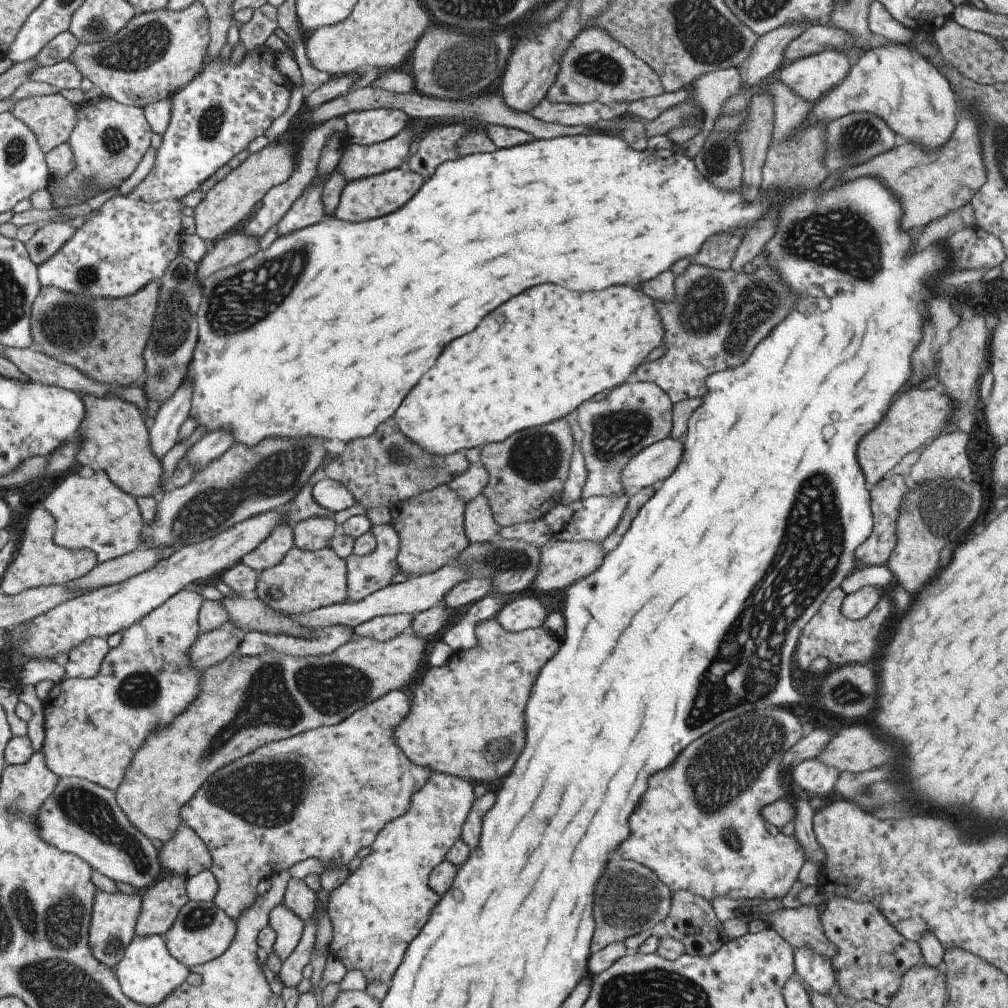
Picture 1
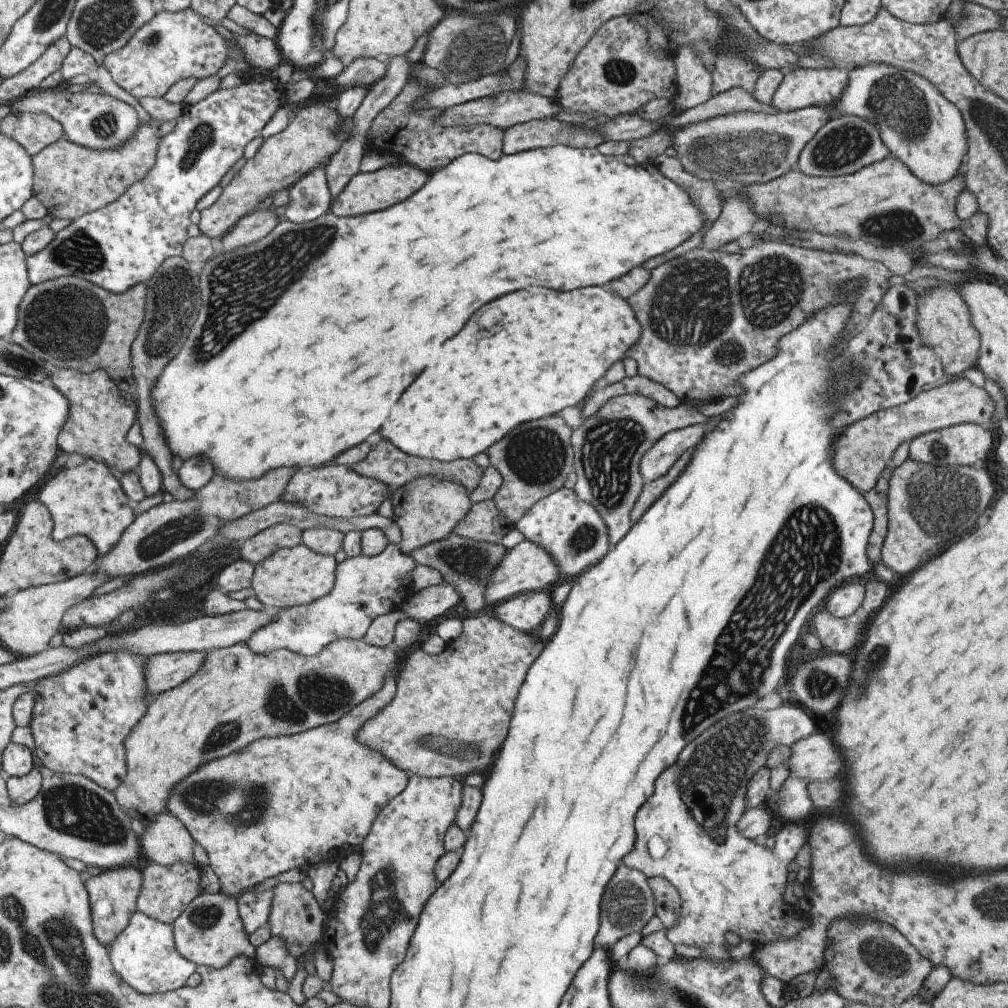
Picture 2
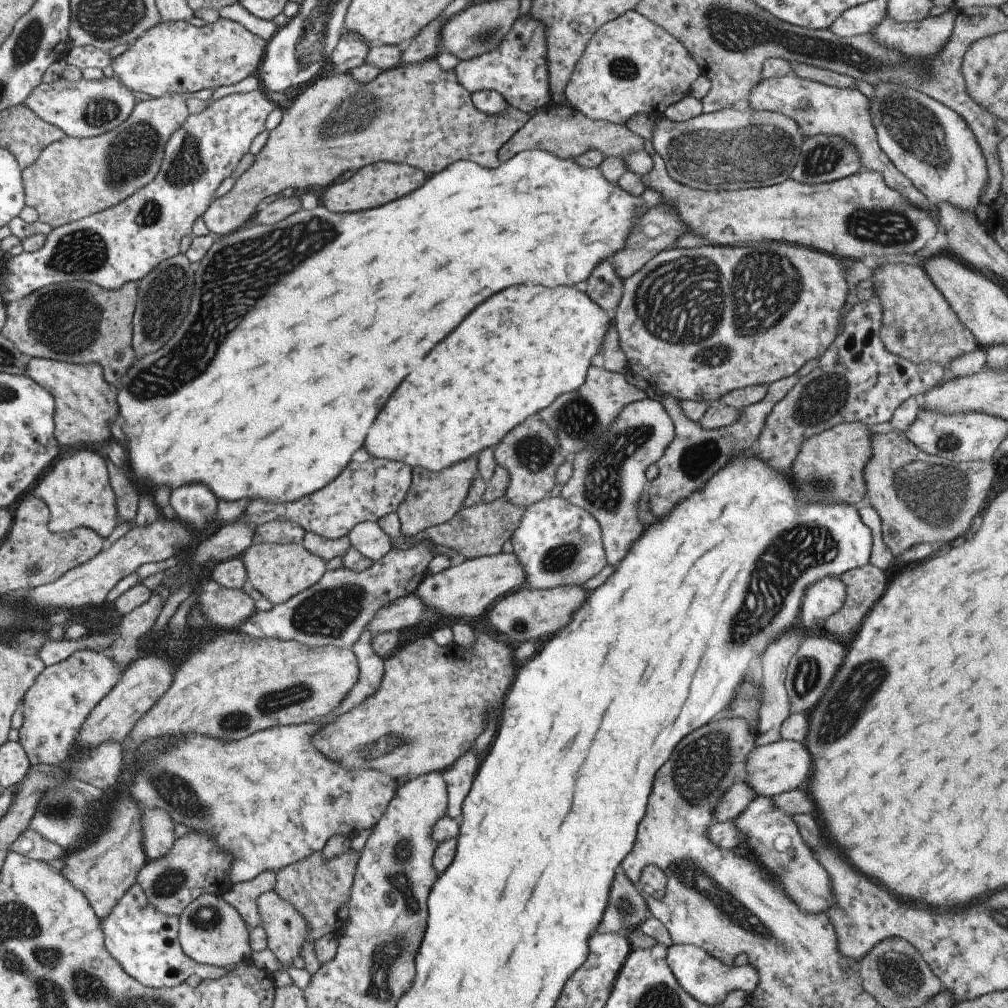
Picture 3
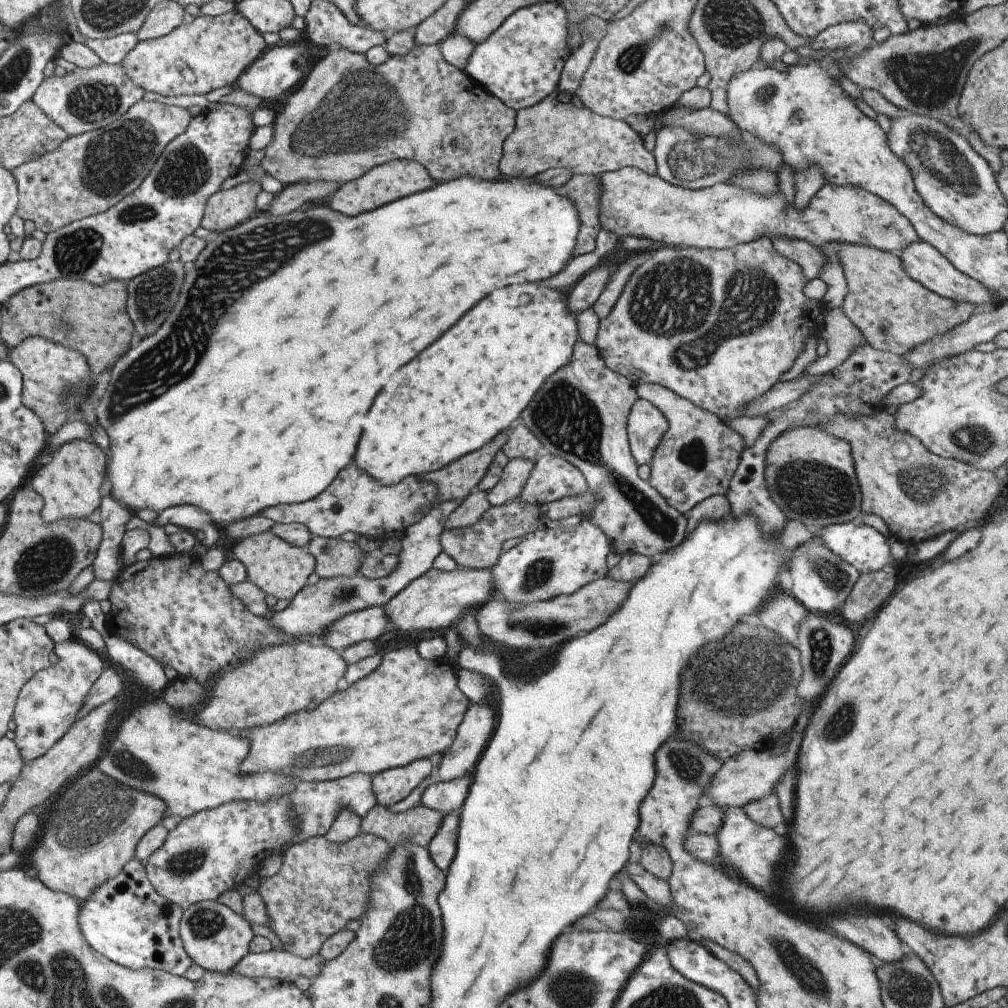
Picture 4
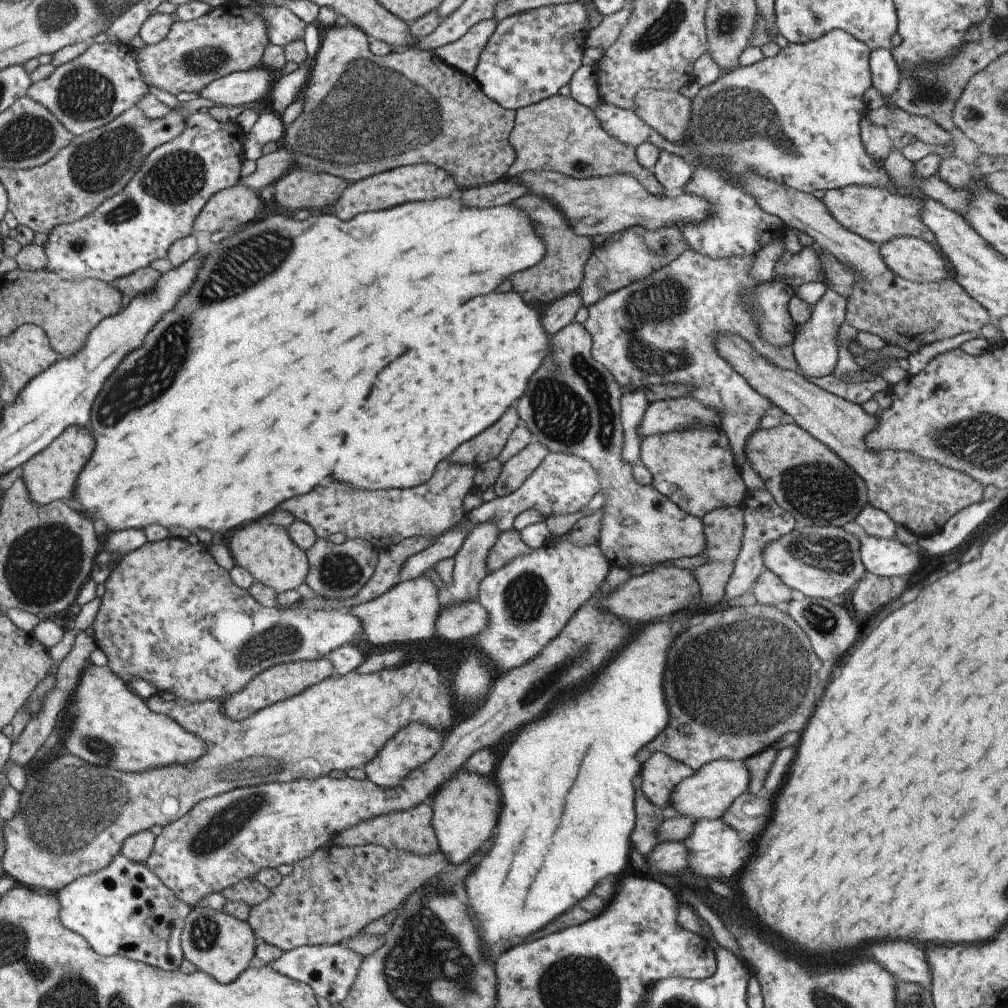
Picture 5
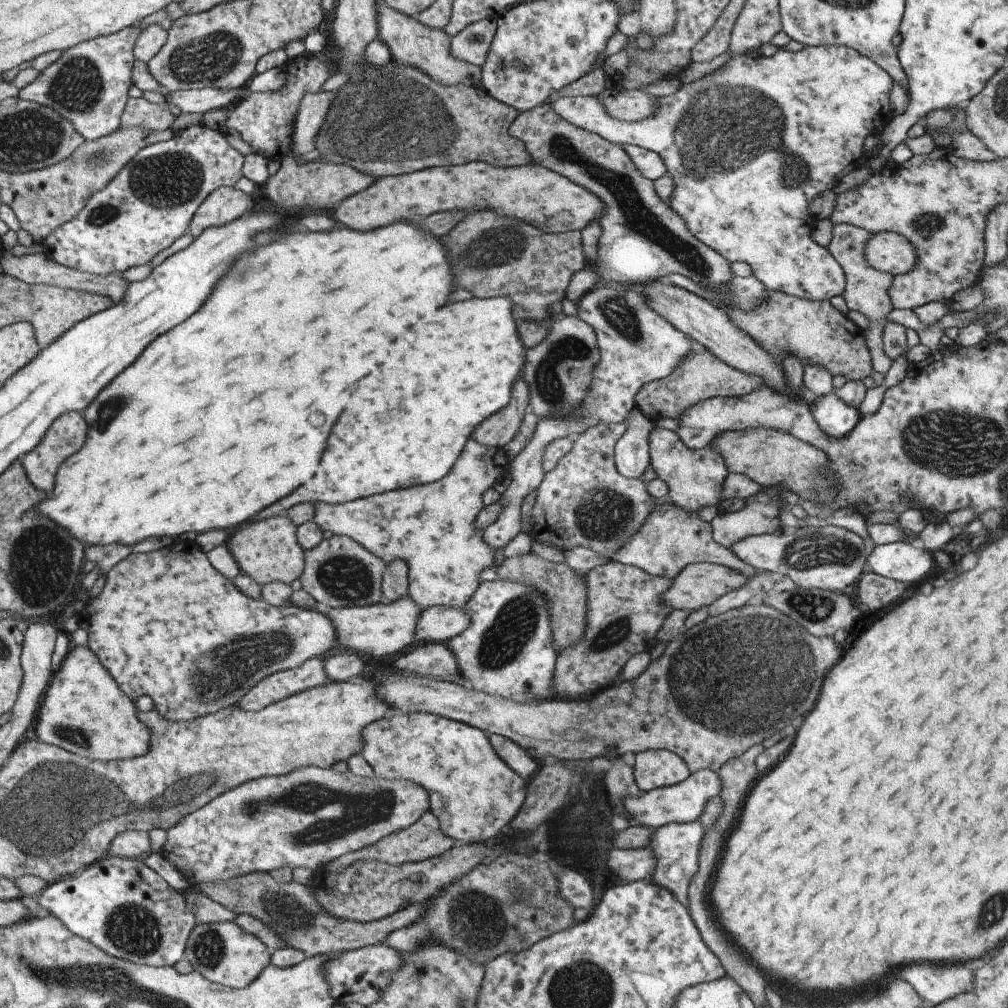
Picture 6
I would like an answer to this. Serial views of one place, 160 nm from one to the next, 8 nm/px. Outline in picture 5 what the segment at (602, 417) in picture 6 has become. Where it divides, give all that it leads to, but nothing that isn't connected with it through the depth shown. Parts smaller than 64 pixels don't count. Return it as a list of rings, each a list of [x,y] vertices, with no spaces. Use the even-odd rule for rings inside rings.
[[[687,248],[675,260],[669,261],[659,270],[640,281],[635,281],[626,287],[610,292],[598,298],[586,309],[587,318],[583,322],[584,329],[590,334],[592,347],[591,356],[609,371],[613,380],[619,385],[621,392],[635,390],[643,386],[653,386],[659,383],[673,383],[687,387],[684,397],[693,397],[699,404],[713,409],[720,416],[720,428],[728,438],[733,464],[741,474],[740,469],[745,461],[743,445],[745,438],[759,427],[761,416],[775,410],[764,396],[753,390],[740,374],[730,368],[730,364],[722,359],[715,350],[713,339],[723,331],[745,339],[768,362],[778,367],[799,373],[791,347],[773,348],[756,333],[756,325],[742,304],[740,294],[743,289],[760,283],[747,276],[753,257],[723,257],[712,259]],[[493,518],[472,525],[469,530],[459,550],[452,557],[454,560],[454,565],[451,569],[453,584],[446,586],[438,593],[438,600],[440,601],[441,607],[443,605],[450,607],[451,605],[459,604],[467,599],[476,600],[478,582],[489,572],[489,570],[486,569],[486,558],[489,551],[493,548],[501,530],[498,529]]]

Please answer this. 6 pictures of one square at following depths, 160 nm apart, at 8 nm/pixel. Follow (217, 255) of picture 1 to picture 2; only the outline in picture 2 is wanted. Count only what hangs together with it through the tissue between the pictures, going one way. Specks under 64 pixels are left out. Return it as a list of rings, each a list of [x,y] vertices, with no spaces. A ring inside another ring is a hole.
[[[273,207],[267,210],[255,209],[243,216],[225,235],[221,236],[221,252],[256,242],[264,238],[281,219],[275,214]]]

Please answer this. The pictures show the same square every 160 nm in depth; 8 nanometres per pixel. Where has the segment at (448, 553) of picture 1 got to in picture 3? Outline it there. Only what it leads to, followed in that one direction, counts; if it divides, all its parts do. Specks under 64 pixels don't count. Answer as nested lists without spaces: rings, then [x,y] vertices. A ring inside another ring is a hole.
[[[477,456],[456,462],[436,473],[412,468],[410,474],[410,485],[406,490],[405,498],[395,511],[400,522],[400,534],[404,538],[423,532],[425,528],[447,522],[469,502],[468,491],[472,486],[472,480],[478,475]]]

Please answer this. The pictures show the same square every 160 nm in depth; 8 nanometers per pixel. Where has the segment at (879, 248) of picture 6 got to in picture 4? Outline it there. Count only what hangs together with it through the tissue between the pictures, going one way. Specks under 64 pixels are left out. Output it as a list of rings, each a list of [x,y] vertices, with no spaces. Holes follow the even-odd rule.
[[[918,238],[916,241],[905,245],[904,249],[897,252],[897,255],[905,274],[927,290],[954,300],[955,303],[970,302],[974,304],[978,312],[997,306],[996,301],[992,300],[992,294],[988,289],[981,286],[976,280],[969,278],[966,274],[959,272],[937,249],[934,249],[925,241]]]

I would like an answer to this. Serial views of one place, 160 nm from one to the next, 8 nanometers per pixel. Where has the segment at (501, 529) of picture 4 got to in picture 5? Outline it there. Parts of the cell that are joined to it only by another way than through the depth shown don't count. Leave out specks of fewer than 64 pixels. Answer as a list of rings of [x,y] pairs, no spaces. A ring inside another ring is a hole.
[[[511,528],[509,531],[502,531],[487,555],[486,569],[489,572],[500,569],[515,557],[530,553],[532,550],[521,541],[517,530]]]

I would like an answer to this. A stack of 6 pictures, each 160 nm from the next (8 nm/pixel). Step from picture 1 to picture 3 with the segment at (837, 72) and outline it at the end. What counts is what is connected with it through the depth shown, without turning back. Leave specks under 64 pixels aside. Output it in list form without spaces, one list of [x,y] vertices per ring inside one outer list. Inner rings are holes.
[[[787,74],[780,78],[760,78],[754,87],[750,88],[748,103],[753,111],[779,113],[797,123],[800,135],[814,137],[839,137],[850,145],[858,156],[860,171],[873,171],[881,175],[889,188],[896,190],[916,209],[923,211],[929,217],[939,220],[938,207],[930,203],[912,184],[899,172],[891,161],[883,154],[876,141],[875,127],[871,118],[870,100],[861,91],[855,89],[840,89],[826,84],[816,83],[795,74]]]

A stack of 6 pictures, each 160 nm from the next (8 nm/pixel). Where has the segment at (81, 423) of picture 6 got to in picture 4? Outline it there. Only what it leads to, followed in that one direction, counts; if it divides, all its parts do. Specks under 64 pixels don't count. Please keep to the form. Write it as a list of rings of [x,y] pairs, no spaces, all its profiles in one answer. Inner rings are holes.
[[[89,438],[72,439],[59,445],[51,454],[51,460],[39,466],[29,477],[31,487],[41,498],[42,507],[40,510],[41,520],[46,523],[57,522],[59,519],[86,518],[100,503],[101,494],[105,493],[105,454]]]

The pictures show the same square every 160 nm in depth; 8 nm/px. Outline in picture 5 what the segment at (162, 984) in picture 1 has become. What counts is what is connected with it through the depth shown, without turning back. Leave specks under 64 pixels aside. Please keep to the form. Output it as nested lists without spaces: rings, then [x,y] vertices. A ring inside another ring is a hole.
[[[117,853],[104,869],[76,878],[53,893],[53,896],[59,903],[60,923],[67,930],[82,936],[101,956],[119,955],[162,971],[177,970],[181,960],[184,959],[180,947],[180,932],[191,906],[181,902],[144,863],[134,863],[121,853]],[[337,943],[297,947],[284,951],[276,961],[268,963],[267,966],[290,979],[308,984],[317,996],[325,998],[332,1005],[340,1004],[346,998],[363,959],[362,954],[352,951],[342,943]]]

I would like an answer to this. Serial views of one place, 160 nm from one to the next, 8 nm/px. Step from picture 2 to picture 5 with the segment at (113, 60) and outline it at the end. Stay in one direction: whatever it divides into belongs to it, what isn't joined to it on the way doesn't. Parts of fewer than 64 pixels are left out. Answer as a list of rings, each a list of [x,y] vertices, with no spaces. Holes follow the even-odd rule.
[[[229,2],[211,9],[202,16],[190,21],[173,21],[165,38],[154,45],[144,45],[135,53],[136,68],[146,84],[175,95],[179,92],[201,92],[202,88],[235,71],[248,71],[260,66],[265,47],[270,43],[266,22],[251,9]]]

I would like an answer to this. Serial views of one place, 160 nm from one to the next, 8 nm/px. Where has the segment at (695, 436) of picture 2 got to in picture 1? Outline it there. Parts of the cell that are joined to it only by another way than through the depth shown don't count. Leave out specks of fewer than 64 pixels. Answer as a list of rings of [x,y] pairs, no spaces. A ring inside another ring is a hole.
[[[667,435],[640,450],[627,462],[621,480],[628,497],[640,488],[656,486],[673,472],[681,458],[682,440],[682,437],[673,439]]]

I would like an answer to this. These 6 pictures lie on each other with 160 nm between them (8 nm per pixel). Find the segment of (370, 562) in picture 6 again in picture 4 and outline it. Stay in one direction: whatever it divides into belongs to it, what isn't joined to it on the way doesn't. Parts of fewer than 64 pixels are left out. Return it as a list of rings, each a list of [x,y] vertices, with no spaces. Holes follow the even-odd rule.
[[[312,536],[305,546],[305,552],[315,559],[313,572],[319,579],[359,575],[362,558],[367,556],[356,542],[342,541],[339,537]]]

